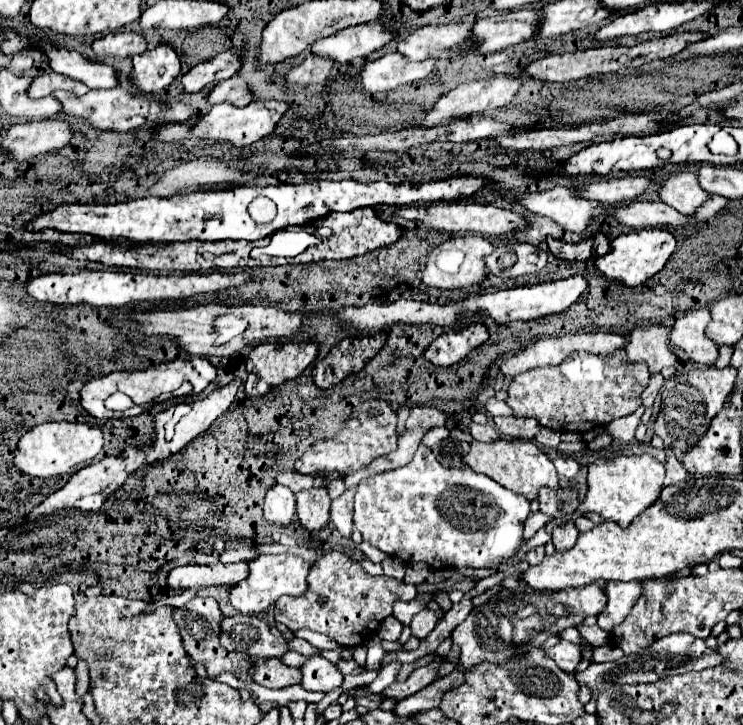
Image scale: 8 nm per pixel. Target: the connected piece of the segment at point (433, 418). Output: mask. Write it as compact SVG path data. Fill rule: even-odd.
M413 406L407 418L407 428L415 428L415 426L421 426L423 430L445 426L445 414L433 406Z

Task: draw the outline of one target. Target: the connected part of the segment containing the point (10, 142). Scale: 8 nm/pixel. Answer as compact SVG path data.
M31 120L25 124L15 124L7 132L1 146L15 160L29 160L37 154L67 146L71 136L73 128L67 120Z

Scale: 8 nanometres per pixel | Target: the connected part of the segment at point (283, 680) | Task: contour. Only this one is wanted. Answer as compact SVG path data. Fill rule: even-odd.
M269 658L253 668L253 680L265 688L285 688L301 684L301 670L281 664L277 658Z

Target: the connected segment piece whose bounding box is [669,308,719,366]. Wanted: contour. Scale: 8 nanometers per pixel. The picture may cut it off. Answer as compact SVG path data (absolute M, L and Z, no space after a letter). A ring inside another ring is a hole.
M693 310L677 318L671 330L671 344L687 352L687 356L703 366L713 366L719 352L717 346L705 336L705 326L709 324L709 310Z

